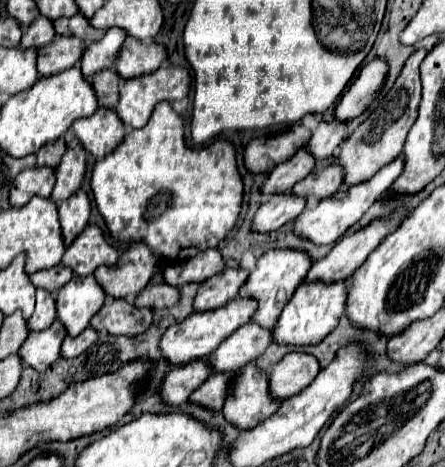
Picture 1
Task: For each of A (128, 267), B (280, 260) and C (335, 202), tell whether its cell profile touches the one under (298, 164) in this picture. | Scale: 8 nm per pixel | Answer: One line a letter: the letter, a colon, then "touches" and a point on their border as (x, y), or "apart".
A: apart
B: apart
C: apart

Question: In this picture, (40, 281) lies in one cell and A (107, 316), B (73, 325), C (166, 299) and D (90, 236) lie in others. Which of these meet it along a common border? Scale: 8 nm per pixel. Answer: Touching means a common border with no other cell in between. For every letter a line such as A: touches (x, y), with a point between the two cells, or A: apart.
A: apart
B: touches (64, 285)
C: apart
D: touches (68, 268)

